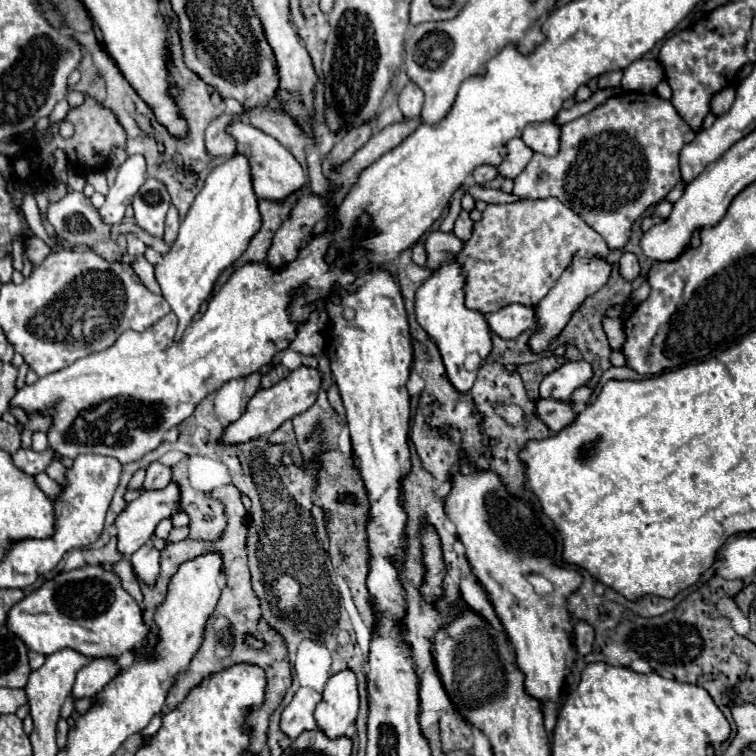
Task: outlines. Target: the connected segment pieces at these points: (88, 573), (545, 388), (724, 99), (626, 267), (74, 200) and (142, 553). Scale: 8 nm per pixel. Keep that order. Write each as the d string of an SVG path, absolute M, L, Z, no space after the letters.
M84 565L72 571L62 571L50 579L46 579L34 593L26 595L20 603L16 603L8 613L8 627L16 633L28 649L52 655L60 649L74 649L90 659L94 657L120 657L124 651L144 645L148 635L148 627L142 621L142 611L138 603L120 583L120 577L102 565Z
M584 359L568 361L542 379L540 397L554 399L554 401L556 399L566 401L572 397L572 393L580 385L586 385L592 379L592 375L594 375L594 371L592 371L592 365L588 361L584 361Z
M732 85L726 87L726 89L722 89L722 91L718 91L718 93L712 97L712 101L710 101L710 111L712 111L716 117L724 115L724 113L732 107L734 97L736 97L736 89L734 89Z
M625 252L619 260L620 274L630 282L640 275L641 268L636 258L637 256L635 254Z
M68 191L68 195L62 201L50 203L48 221L56 229L56 235L62 237L64 241L74 243L74 245L84 245L84 247L92 249L96 255L100 255L102 259L108 259L110 263L122 261L118 243L116 243L116 239L112 239L112 227L108 227L108 223L104 223L104 219L100 219L100 211L92 205L92 201L88 197L84 197L84 193Z
M142 545L136 553L132 553L130 557L130 563L136 571L136 575L148 583L148 585L154 585L156 583L156 577L158 577L158 571L160 571L160 565L158 565L158 559L160 559L160 551L152 545Z

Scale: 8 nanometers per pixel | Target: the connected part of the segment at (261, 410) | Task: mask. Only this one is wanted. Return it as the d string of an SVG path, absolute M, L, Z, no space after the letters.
M298 367L294 371L290 371L288 377L284 377L282 381L278 381L276 385L268 387L268 389L260 389L248 403L248 409L242 413L242 417L238 421L234 421L232 425L228 425L226 433L224 433L224 441L226 443L242 443L254 437L268 437L272 431L276 431L286 419L292 419L294 415L310 409L316 399L318 399L318 391L320 391L322 379L320 373L312 367Z

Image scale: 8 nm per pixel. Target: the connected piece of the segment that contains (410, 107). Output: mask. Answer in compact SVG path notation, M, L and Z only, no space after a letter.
M408 83L400 97L398 97L398 105L400 105L400 111L404 113L406 119L414 119L414 117L420 117L420 111L422 111L422 105L424 105L424 93L422 89L416 85L416 83Z

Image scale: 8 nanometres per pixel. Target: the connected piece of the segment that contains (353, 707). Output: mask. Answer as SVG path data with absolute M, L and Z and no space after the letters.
M344 669L332 675L322 695L324 697L314 713L316 725L332 739L340 735L350 738L356 735L357 729L348 730L350 725L355 724L359 711L358 683L354 671Z

